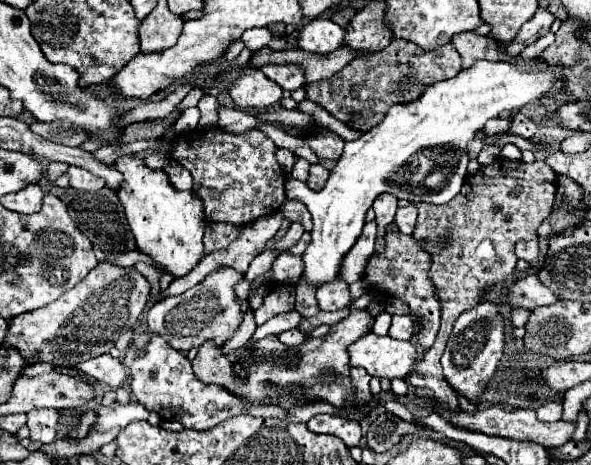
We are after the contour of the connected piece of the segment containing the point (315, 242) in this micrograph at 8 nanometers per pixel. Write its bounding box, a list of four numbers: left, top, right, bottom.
[285,60,561,286]

